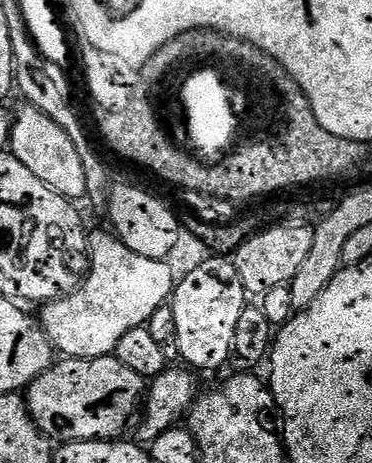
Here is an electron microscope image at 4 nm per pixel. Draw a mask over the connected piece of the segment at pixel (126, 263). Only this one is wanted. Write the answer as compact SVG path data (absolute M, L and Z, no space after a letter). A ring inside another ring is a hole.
M121 243L115 245L94 244L89 276L83 287L48 306L49 321L44 322L46 332L56 350L66 358L116 354L119 339L123 339L127 331L146 324L147 319L141 314L141 261L145 257L126 249Z

